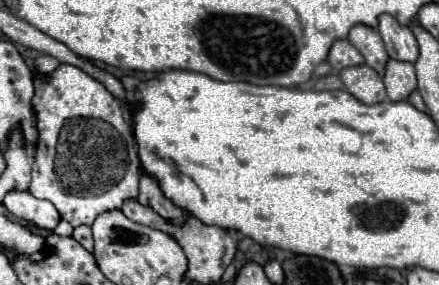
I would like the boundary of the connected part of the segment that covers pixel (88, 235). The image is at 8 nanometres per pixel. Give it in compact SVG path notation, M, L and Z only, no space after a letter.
M80 225L74 229L74 235L72 235L86 251L92 251L92 229L86 227L86 225Z

